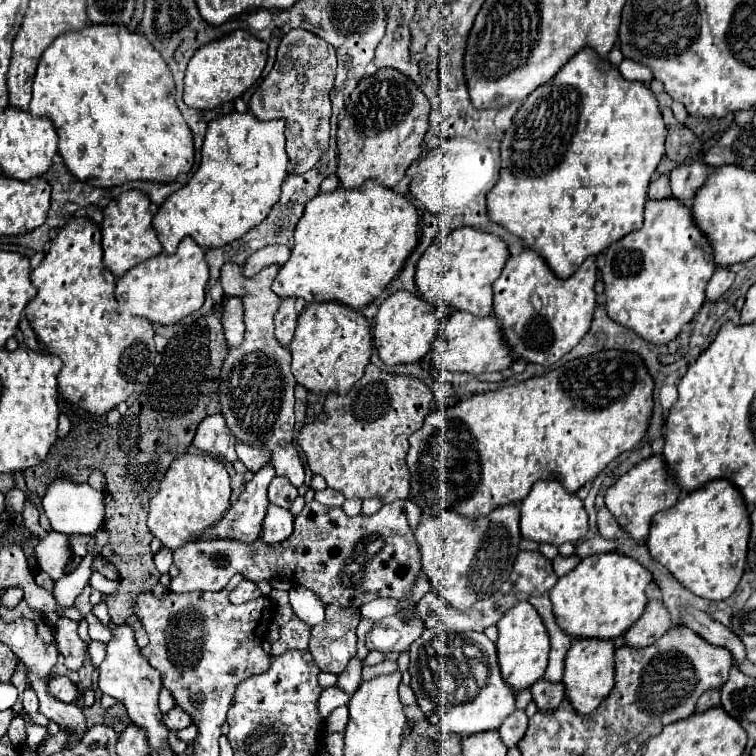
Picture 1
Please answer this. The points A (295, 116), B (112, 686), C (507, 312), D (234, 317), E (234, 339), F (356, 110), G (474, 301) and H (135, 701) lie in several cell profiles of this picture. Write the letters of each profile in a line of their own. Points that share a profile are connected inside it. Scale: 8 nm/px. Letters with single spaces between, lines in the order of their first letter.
A
B H
C
D E
F
G

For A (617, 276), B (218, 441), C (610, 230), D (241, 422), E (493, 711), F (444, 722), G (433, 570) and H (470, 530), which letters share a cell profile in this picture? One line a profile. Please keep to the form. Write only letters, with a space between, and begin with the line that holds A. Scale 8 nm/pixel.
A
B
C
D
E F
G H

